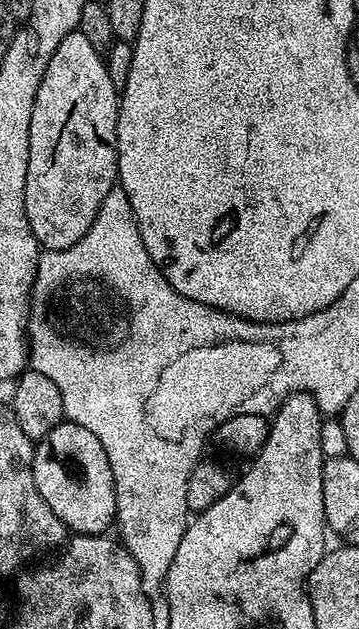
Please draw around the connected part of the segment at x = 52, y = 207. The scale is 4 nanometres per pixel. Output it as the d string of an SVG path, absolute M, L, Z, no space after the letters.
M79 30L71 31L69 35L62 37L62 45L58 45L58 49L54 49L54 57L50 57L50 65L46 65L46 73L42 73L42 85L38 85L38 93L34 97L34 109L30 113L30 157L26 169L24 204L26 205L26 221L30 221L30 229L44 251L70 249L70 245L82 241L82 237L86 237L90 225L94 225L94 217L98 217L98 209L102 205L102 201L106 201L106 193L110 193L110 189L117 186L116 122L119 112L120 95L110 81L110 73L106 73L106 65L102 55L90 45L89 39L84 37Z

